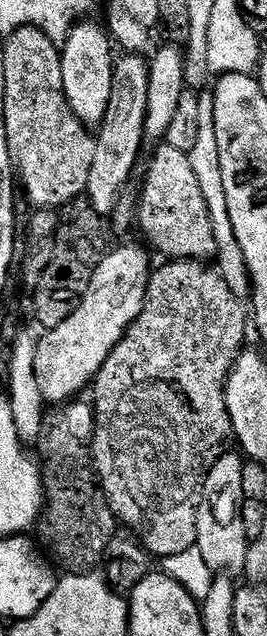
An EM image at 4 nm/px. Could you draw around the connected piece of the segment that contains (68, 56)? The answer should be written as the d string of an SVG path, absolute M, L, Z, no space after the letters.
M83 27L72 30L61 47L61 77L63 78L63 92L67 104L85 125L102 124L107 115L107 106L111 100L113 77L115 69L111 59L111 47L107 44L109 35L106 30L97 27Z

